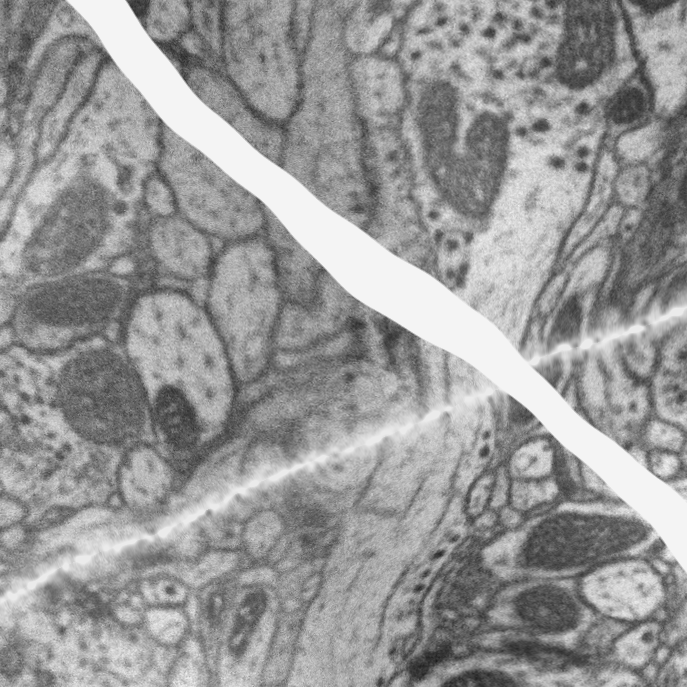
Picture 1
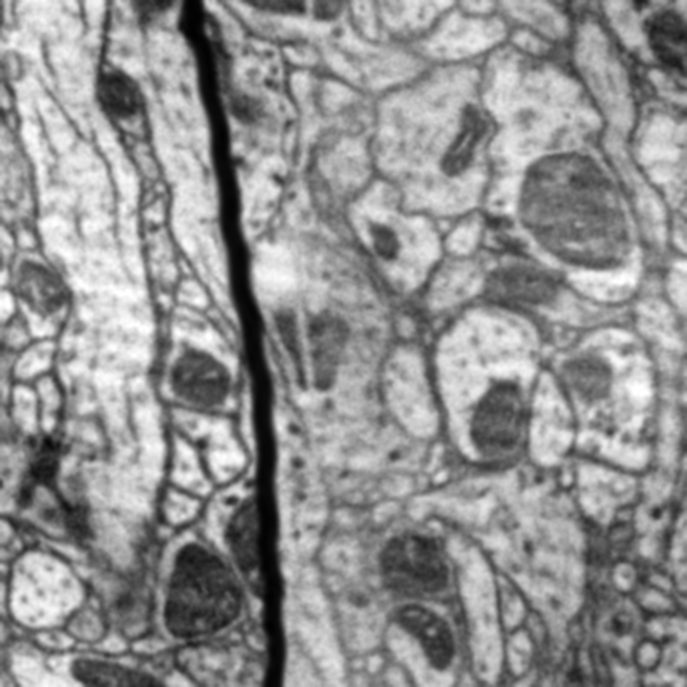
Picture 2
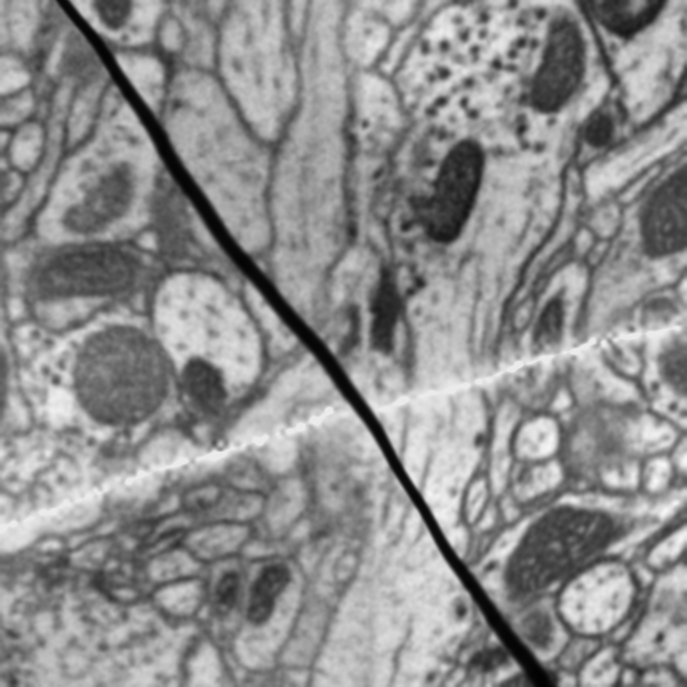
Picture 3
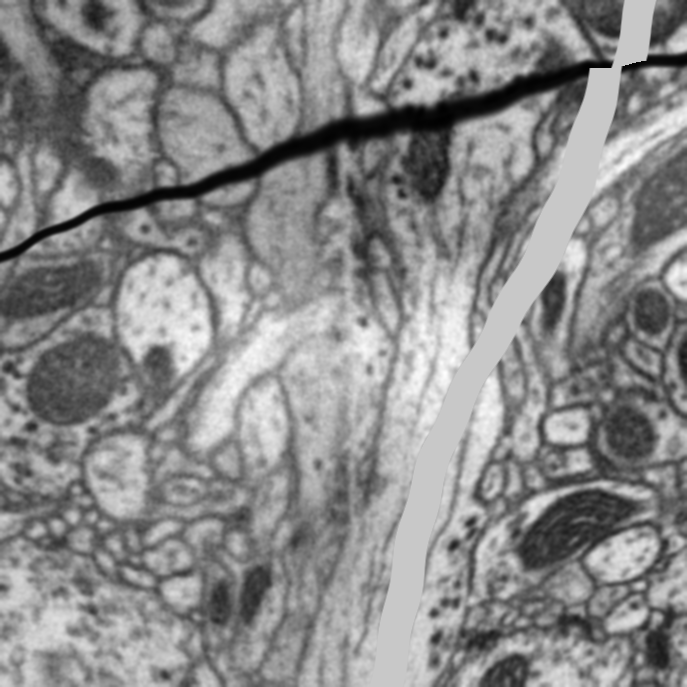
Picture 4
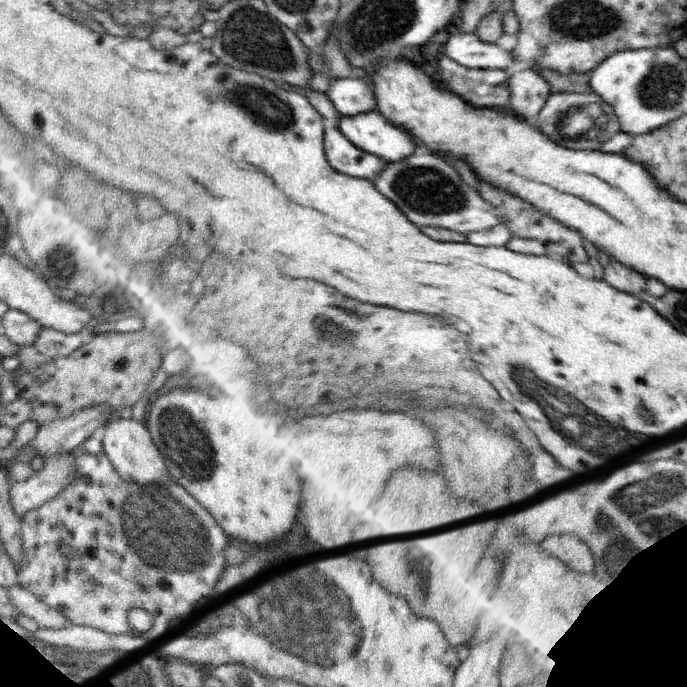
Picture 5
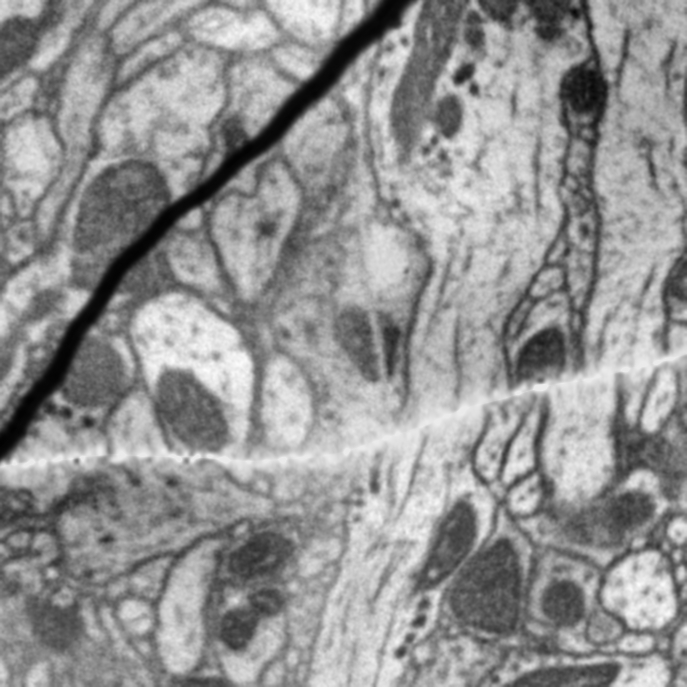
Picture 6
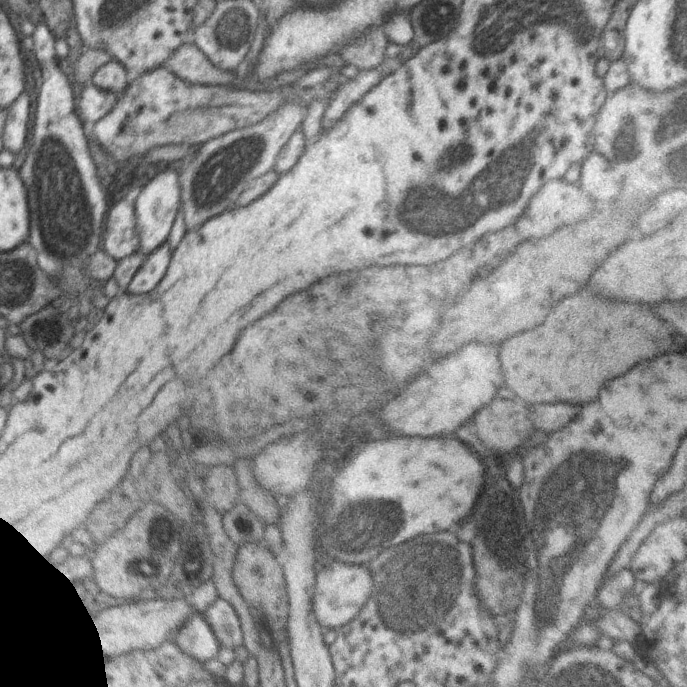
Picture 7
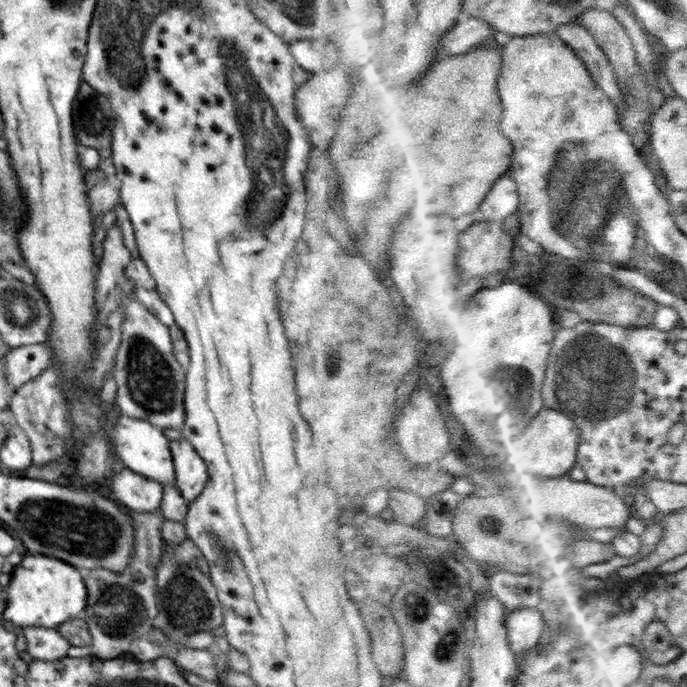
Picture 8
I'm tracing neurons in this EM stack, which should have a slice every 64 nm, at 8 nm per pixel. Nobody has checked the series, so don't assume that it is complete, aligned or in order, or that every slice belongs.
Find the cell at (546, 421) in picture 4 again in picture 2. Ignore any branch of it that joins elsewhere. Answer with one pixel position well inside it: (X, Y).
(186, 473)

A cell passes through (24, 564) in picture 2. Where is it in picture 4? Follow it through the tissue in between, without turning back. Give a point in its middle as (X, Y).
(624, 556)

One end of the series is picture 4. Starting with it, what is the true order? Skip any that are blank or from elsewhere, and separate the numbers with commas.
4, 3, 1, 7, 8, 5, 6, 2

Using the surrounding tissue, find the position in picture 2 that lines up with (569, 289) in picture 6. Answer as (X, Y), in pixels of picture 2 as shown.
(170, 303)

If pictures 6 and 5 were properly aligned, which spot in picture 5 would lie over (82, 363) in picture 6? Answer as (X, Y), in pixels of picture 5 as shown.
(171, 545)

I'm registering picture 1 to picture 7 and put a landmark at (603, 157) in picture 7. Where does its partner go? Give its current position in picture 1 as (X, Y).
(386, 14)

